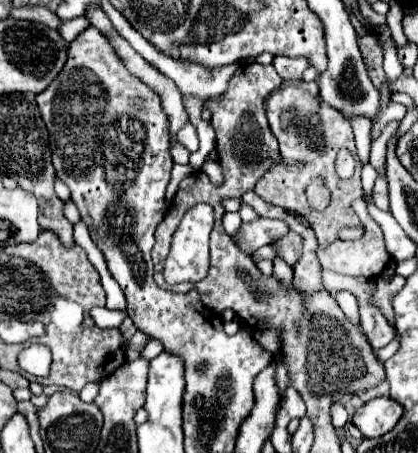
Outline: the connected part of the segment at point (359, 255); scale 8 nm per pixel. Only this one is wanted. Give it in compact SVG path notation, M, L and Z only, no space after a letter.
M357 199L353 201L353 209L359 215L359 219L364 226L365 235L359 241L335 241L325 249L317 251L317 259L321 263L323 269L327 271L335 271L335 273L343 273L343 275L353 275L353 277L367 277L367 279L375 279L381 275L381 271L389 265L391 255L385 249L385 239L383 239L383 229L381 225L371 219L371 215L367 213L365 201Z

